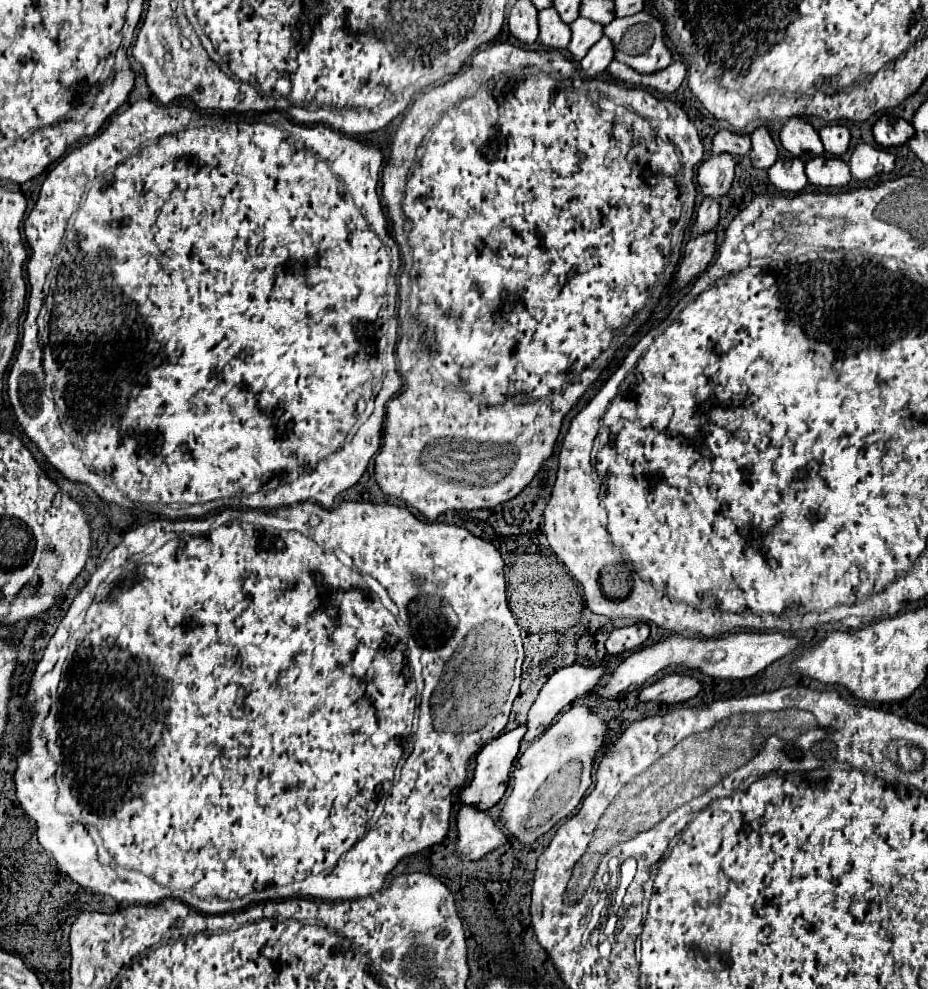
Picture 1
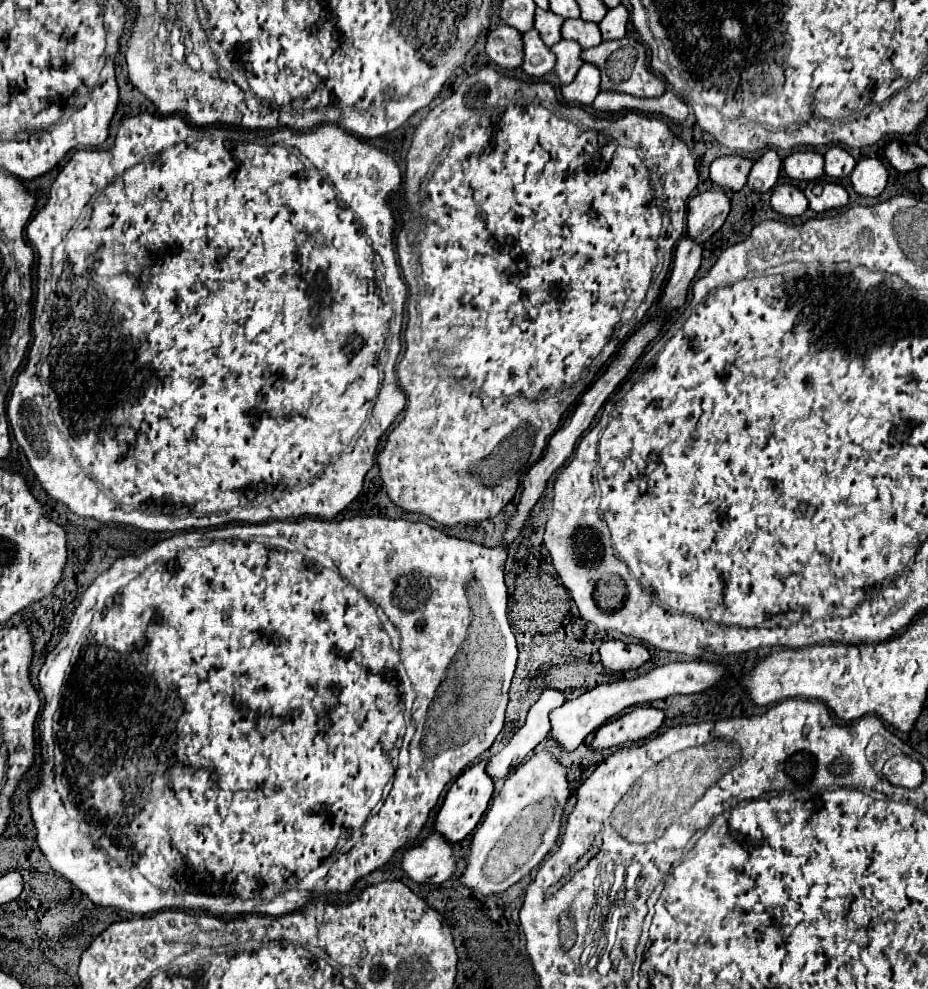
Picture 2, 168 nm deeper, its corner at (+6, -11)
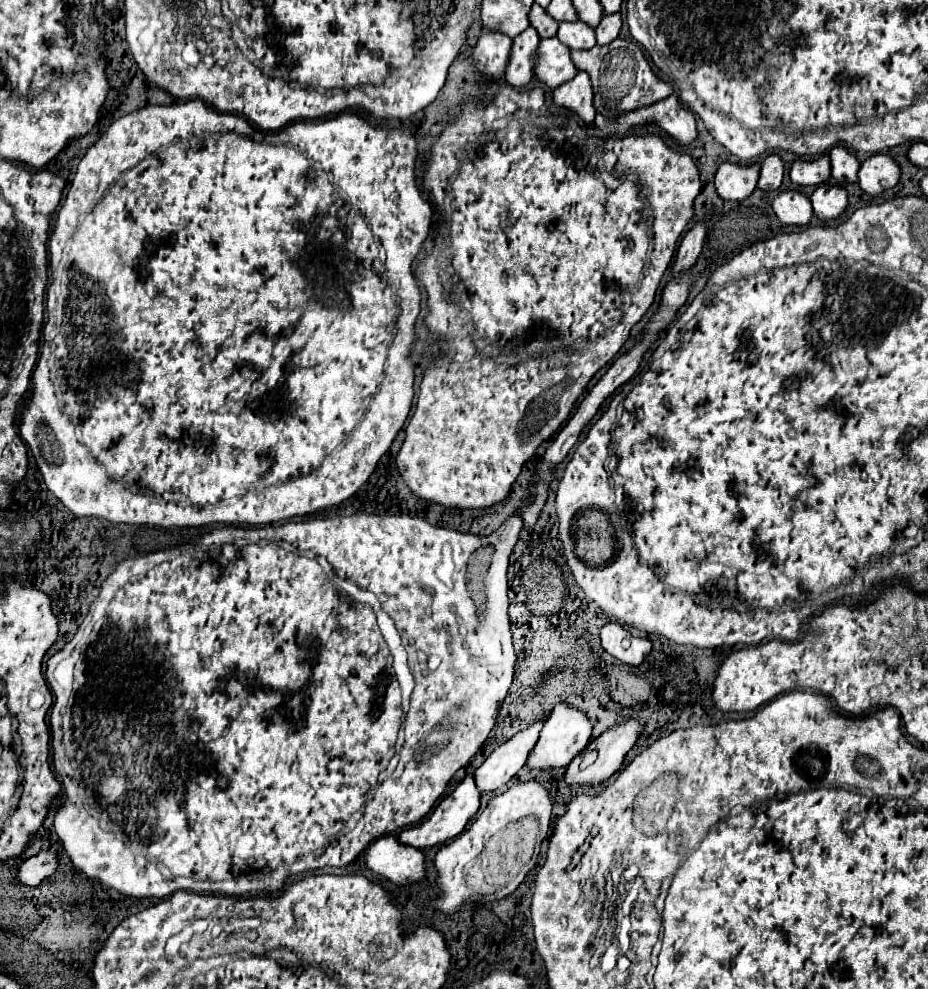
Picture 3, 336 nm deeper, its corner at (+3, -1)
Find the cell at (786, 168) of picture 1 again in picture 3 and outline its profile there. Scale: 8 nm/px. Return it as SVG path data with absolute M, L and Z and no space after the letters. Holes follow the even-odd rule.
M781 191L773 199L773 211L783 225L807 225L813 215L811 201L801 191Z

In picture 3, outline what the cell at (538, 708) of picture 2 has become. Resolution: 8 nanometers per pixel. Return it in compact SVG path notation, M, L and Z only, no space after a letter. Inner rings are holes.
M537 719L531 723L527 729L515 733L509 741L499 745L487 759L485 763L475 771L477 777L477 787L487 793L503 787L517 771L527 763L527 757L531 749L537 743L537 737L541 729L545 727L547 719Z

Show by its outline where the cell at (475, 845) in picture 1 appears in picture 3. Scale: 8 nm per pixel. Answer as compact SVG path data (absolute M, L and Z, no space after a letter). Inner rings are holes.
M383 835L365 853L367 867L379 877L397 885L425 879L425 853L419 847L403 845L395 835Z

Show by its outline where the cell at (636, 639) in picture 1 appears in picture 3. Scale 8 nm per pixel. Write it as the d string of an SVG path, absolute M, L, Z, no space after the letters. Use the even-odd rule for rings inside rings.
M607 623L601 629L601 645L603 649L613 655L615 659L627 665L641 665L647 653L651 651L651 641L633 637L625 627L619 623Z

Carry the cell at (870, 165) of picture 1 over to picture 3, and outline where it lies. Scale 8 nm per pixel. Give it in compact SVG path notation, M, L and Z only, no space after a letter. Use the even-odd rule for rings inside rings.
M875 153L861 163L859 185L865 193L877 195L885 189L897 185L899 165L887 153Z

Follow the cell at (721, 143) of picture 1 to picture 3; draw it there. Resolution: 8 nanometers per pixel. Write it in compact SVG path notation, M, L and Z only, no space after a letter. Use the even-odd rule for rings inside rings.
M725 161L717 169L715 187L723 199L741 201L753 193L753 189L757 187L757 177L759 177L759 163L737 165Z

